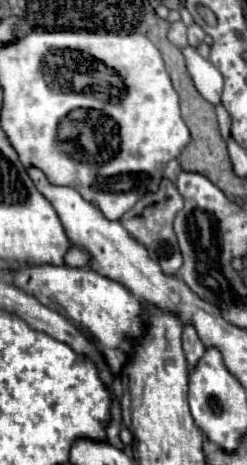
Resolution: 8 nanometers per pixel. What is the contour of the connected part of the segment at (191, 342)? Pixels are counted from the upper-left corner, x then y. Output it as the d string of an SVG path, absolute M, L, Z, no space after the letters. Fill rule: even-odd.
M191 325L183 327L183 351L185 351L189 371L195 369L195 365L199 363L199 357L203 357L203 353L205 353L205 347L199 341L199 337Z

